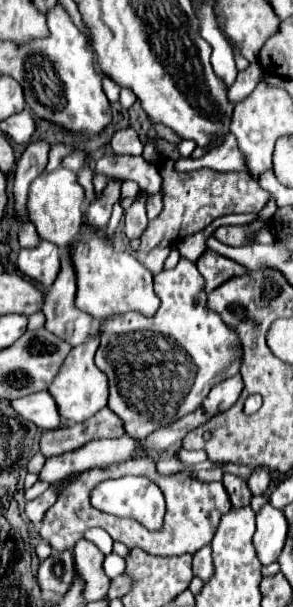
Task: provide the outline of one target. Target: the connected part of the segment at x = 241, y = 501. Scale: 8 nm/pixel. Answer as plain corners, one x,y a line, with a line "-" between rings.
225,474
223,476
223,486
229,494
229,500
235,508
241,508
241,506
247,506
251,502
251,490
247,486
245,480
233,476
233,474

